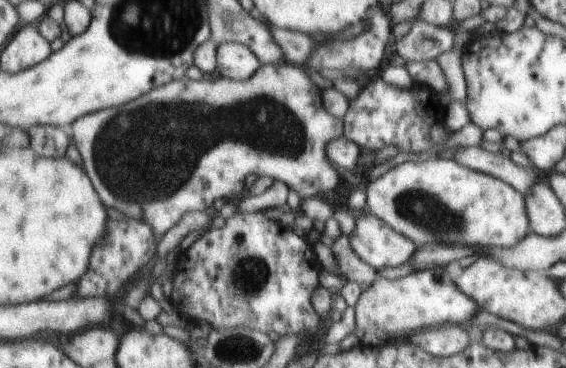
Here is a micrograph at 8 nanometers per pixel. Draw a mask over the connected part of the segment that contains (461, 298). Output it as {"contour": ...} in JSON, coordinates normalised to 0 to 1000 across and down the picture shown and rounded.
{"contour":[[[760,726],[694,761],[666,753],[636,793],[622,837],[629,899],[654,899],[677,916],[719,916],[731,897],[788,878],[827,889],[830,867],[846,851],[846,826],[820,802],[781,726]]]}

